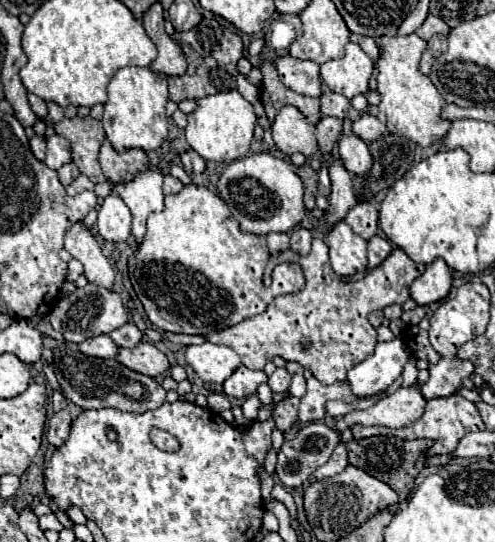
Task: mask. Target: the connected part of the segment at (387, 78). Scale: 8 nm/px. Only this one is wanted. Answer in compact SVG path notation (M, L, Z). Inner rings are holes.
M385 35L377 41L381 55L379 55L379 77L377 77L377 91L381 95L379 103L379 119L387 125L387 129L393 135L401 135L405 139L415 141L419 147L429 147L435 141L447 137L451 129L451 121L441 117L441 111L445 107L445 99L441 93L437 93L437 87L429 79L429 75L423 75L419 71L421 55L427 47L427 43L413 35L407 37L393 37Z

